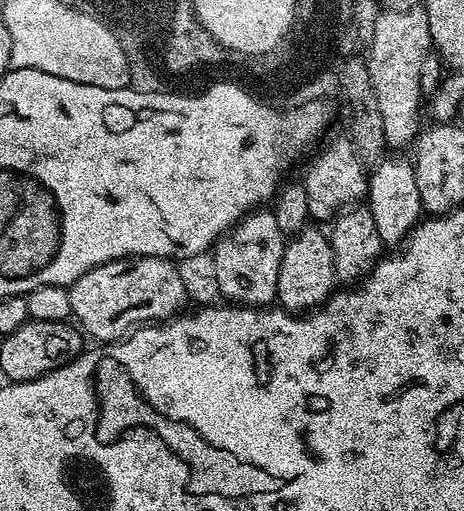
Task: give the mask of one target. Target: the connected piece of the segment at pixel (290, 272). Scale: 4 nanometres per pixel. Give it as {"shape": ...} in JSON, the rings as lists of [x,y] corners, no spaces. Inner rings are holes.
{"shape":[[[306,225],[299,234],[292,236],[285,244],[283,261],[279,265],[279,285],[277,286],[276,302],[284,310],[290,313],[308,313],[328,301],[330,295],[334,294],[339,280],[335,273],[335,253],[331,253],[328,234],[324,230],[320,231],[320,226]]]}

